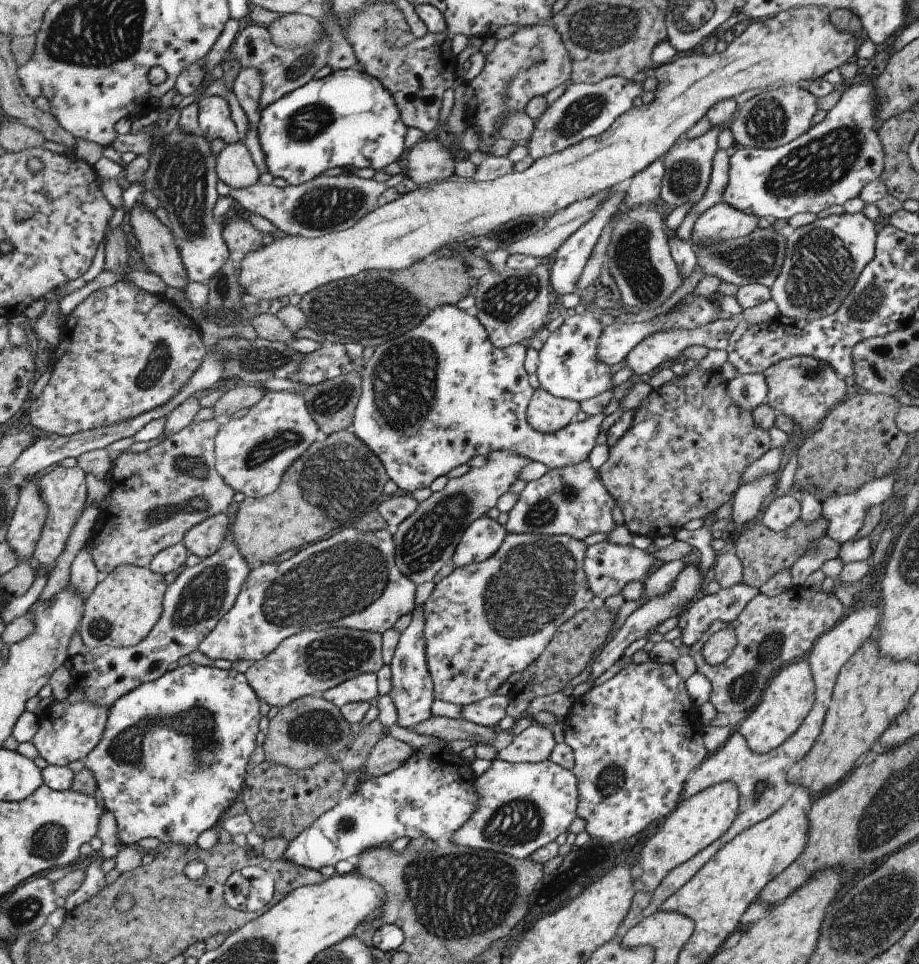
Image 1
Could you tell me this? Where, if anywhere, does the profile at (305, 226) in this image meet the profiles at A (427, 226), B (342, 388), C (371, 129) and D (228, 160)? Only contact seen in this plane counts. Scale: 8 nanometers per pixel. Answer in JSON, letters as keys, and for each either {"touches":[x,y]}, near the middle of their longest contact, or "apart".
{"A":{"touches":[328,232]},"B":"apart","C":{"touches":[305,182]},"D":{"touches":[245,186]}}

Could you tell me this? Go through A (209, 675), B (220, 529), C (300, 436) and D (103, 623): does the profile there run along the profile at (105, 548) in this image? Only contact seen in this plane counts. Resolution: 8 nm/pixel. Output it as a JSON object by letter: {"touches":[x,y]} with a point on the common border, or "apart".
{"A":"apart","B":{"touches":[201,521]},"C":{"touches":[217,462]},"D":{"touches":[128,564]}}

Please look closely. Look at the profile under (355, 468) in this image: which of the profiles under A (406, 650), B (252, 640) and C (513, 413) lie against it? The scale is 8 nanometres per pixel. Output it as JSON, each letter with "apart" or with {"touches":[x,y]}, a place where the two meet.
{"A":"apart","B":{"touches":[326,537]},"C":{"touches":[372,451]}}

